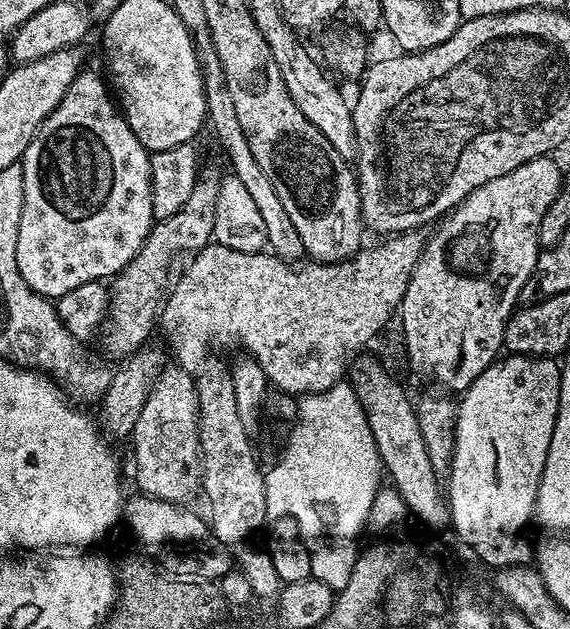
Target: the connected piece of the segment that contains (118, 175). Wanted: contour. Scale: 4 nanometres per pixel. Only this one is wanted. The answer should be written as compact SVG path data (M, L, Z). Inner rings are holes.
M82 71L76 76L74 83L70 83L66 95L62 95L62 103L58 103L56 110L42 123L42 127L34 135L30 147L26 147L22 158L24 198L22 199L22 219L18 223L18 247L16 248L18 271L22 275L22 279L26 279L26 283L32 288L33 293L49 299L58 299L62 295L66 295L66 291L74 291L74 287L82 287L82 283L103 282L104 277L115 278L117 273L121 273L127 267L130 259L134 259L134 255L138 255L138 251L144 245L144 240L147 239L148 232L152 230L154 224L150 163L148 162L149 150L145 149L138 139L138 135L134 135L134 131L130 131L128 120L124 118L123 112L118 108L105 78L101 74L100 77L98 74L88 73L88 71Z

